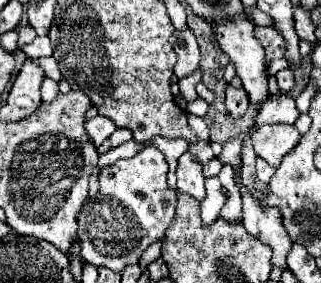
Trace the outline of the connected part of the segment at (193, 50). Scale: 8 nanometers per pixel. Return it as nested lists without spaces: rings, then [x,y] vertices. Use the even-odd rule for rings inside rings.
[[[191,29],[187,31],[175,31],[171,35],[171,45],[175,53],[179,55],[179,61],[175,65],[175,75],[185,77],[193,73],[199,67],[199,45],[195,41],[195,35]]]

